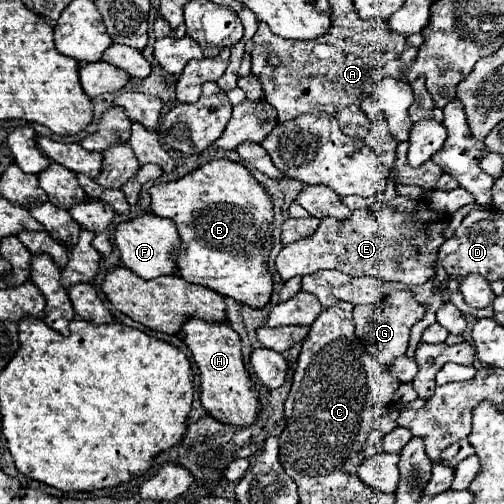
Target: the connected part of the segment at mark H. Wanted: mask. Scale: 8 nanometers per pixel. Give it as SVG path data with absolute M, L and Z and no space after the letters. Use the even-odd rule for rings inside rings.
M186 318L186 322L180 328L180 336L184 344L190 348L200 372L200 400L204 410L212 418L226 424L252 424L258 412L258 392L242 362L240 336L224 322L206 322L200 318Z

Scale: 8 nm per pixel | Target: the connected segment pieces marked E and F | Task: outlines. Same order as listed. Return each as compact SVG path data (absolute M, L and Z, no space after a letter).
M396 196L362 210L354 210L348 220L324 218L312 238L284 246L276 258L276 270L286 282L294 276L314 274L324 268L344 272L348 276L374 276L402 286L424 284L434 276L434 256L442 246L442 230L446 220L428 210L426 202Z
M140 214L132 220L120 222L114 228L114 242L120 250L120 260L126 268L138 274L144 280L158 278L162 274L174 274L176 270L176 248L178 248L178 232L174 220L160 218L156 214Z

